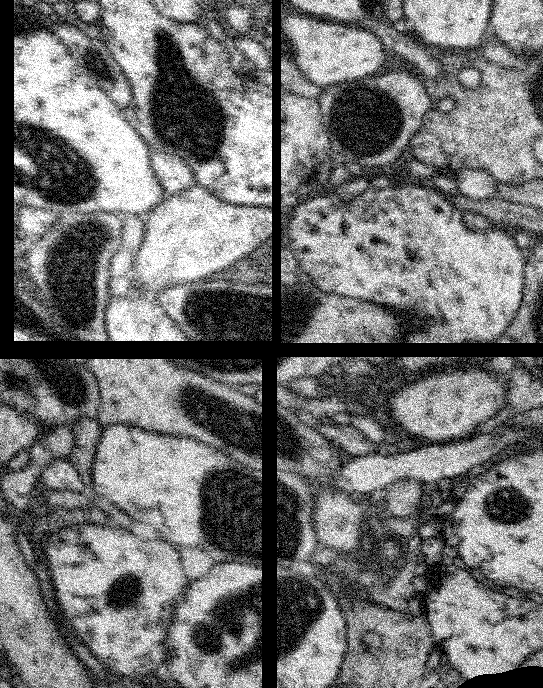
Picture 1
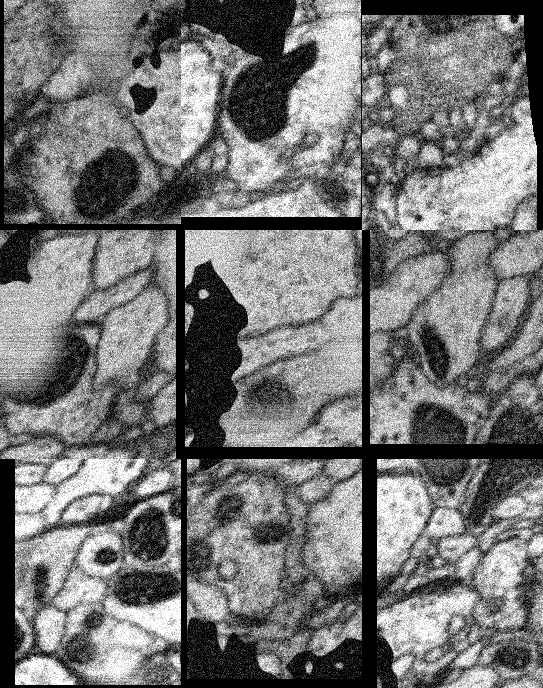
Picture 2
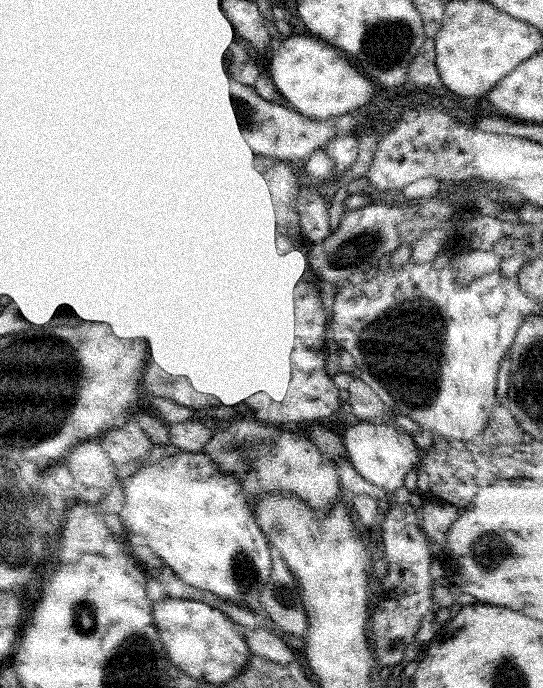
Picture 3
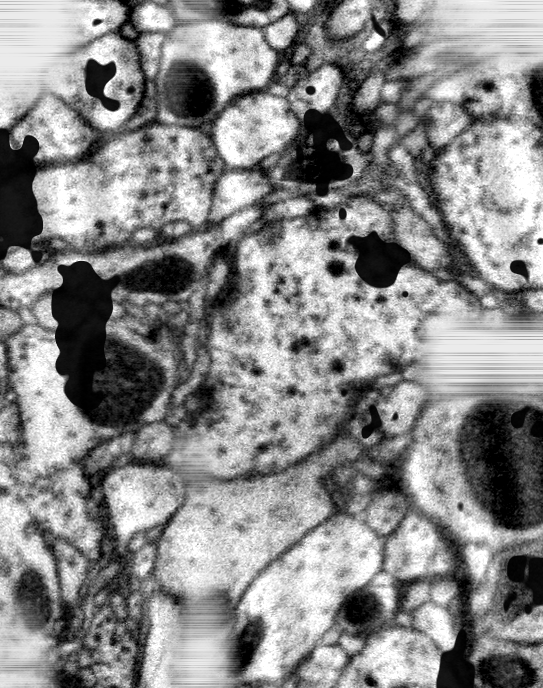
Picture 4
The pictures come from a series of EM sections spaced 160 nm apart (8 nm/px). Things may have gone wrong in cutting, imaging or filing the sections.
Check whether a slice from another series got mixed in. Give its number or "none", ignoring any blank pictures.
2

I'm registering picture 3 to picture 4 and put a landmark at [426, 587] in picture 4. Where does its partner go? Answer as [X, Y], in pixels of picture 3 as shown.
[83, 523]

